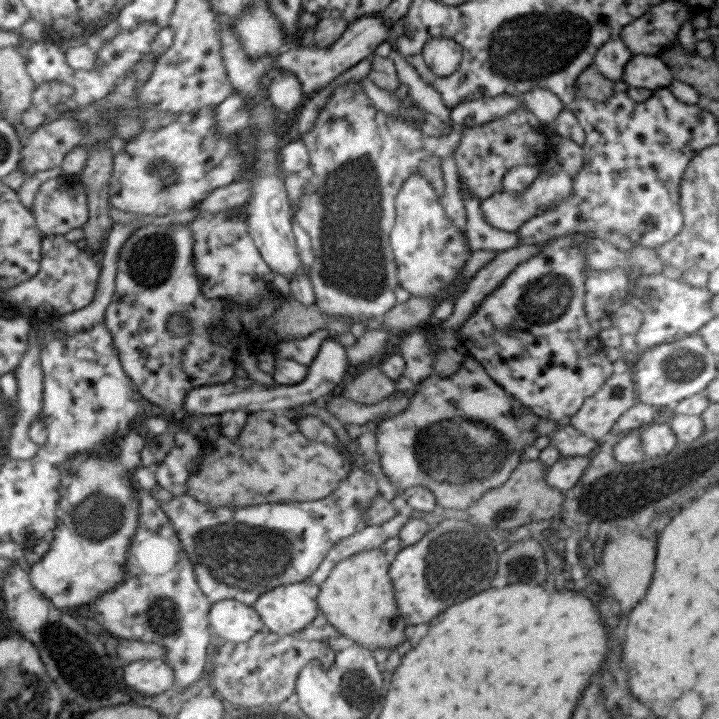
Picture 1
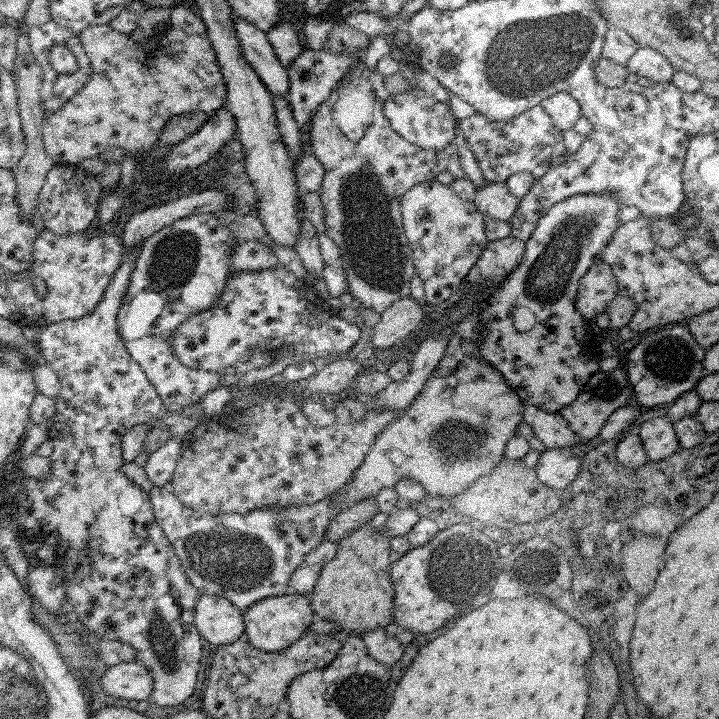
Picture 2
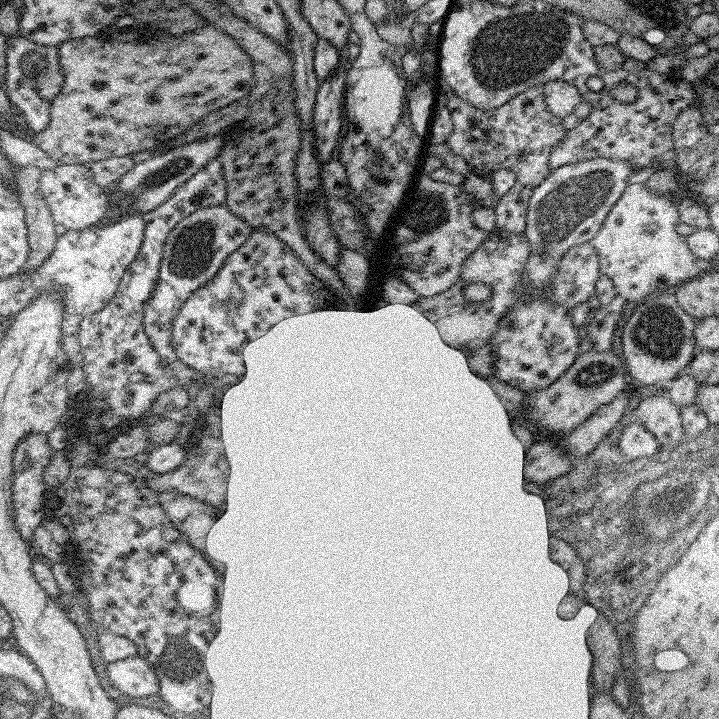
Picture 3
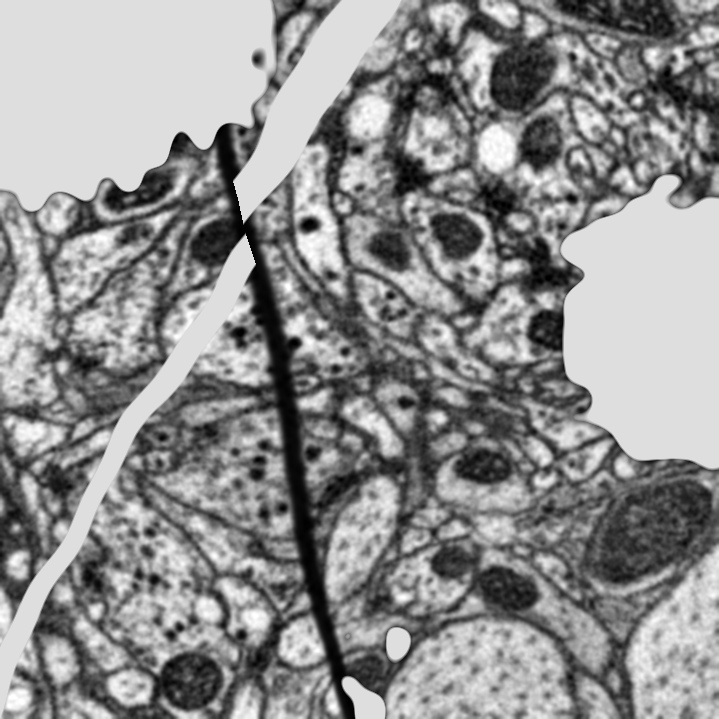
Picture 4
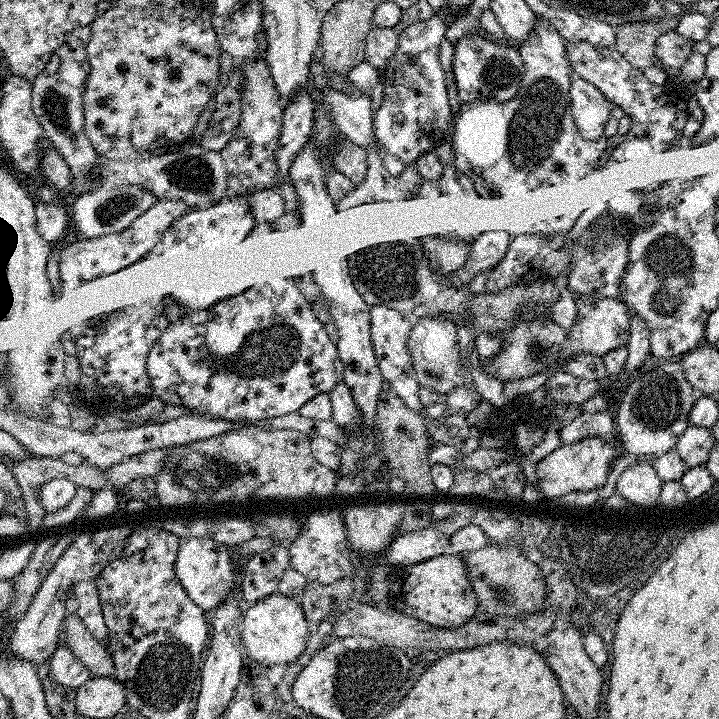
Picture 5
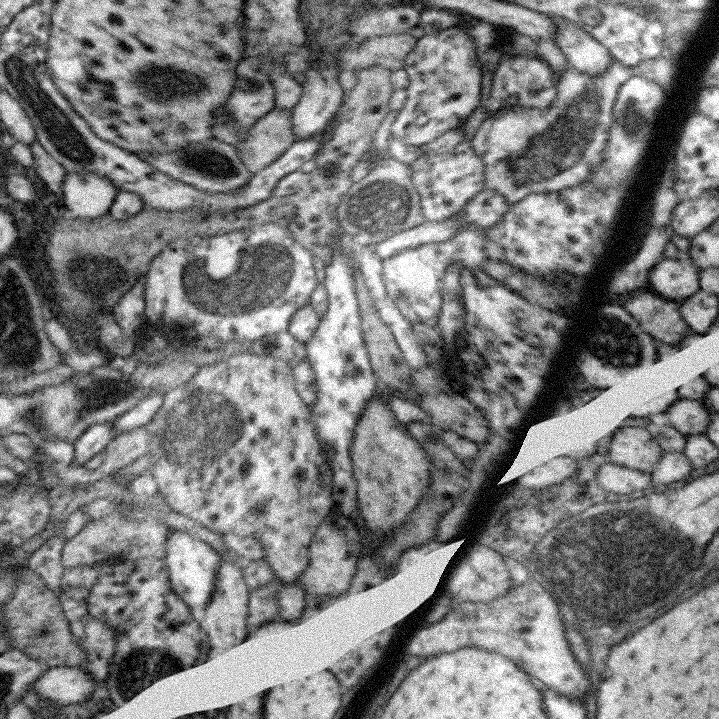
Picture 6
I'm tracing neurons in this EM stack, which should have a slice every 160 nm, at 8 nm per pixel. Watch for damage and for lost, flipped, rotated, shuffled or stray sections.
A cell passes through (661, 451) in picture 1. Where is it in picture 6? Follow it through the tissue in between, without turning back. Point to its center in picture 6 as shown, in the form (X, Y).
(637, 450)

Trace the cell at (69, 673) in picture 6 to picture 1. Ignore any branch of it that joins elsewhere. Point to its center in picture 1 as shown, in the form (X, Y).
(151, 677)

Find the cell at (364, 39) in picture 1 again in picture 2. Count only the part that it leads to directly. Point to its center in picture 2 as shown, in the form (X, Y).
(316, 73)

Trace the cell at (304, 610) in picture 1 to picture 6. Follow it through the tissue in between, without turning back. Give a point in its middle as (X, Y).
(304, 700)

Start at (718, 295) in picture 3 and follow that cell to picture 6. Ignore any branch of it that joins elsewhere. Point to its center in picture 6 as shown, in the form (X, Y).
(661, 318)

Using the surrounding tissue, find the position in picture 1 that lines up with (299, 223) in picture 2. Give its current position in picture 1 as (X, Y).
(285, 221)

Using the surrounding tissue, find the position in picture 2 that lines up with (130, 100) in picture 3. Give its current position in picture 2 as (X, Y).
(141, 96)

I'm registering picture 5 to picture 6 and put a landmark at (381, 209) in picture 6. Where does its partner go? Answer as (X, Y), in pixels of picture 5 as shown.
(388, 269)

